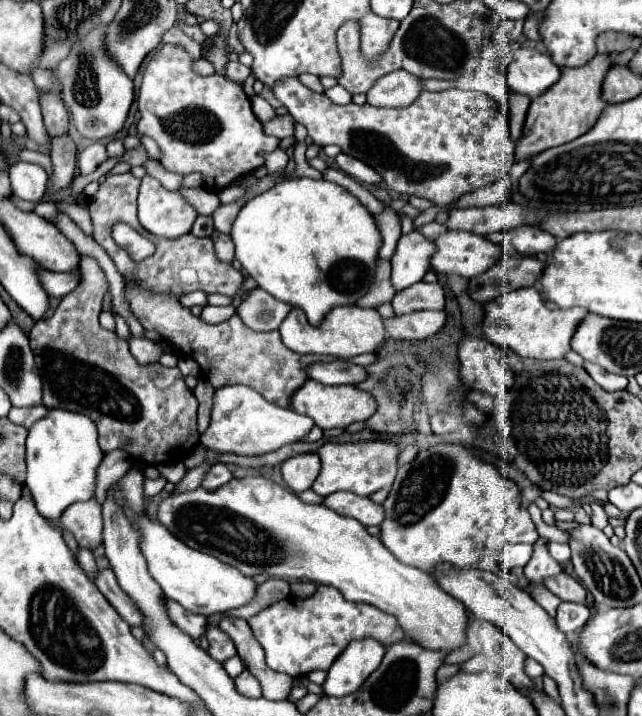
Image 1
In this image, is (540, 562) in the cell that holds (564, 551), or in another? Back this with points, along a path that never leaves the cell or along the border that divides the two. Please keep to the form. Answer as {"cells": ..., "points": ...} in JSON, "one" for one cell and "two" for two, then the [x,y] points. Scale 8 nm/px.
{"cells":"two","points":[[549,542],[549,551],[551,557],[554,557],[554,560],[557,560],[558,564],[561,565]]}

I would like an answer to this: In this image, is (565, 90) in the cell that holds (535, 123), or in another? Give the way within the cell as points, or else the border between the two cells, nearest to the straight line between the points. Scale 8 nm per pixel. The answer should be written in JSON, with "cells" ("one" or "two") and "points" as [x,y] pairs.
{"cells":"one","points":[[554,115]]}

